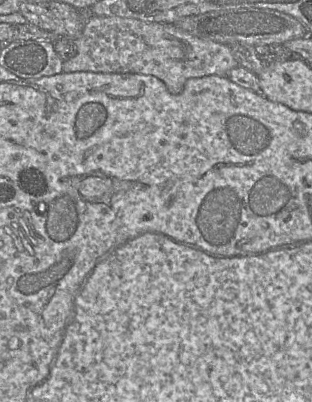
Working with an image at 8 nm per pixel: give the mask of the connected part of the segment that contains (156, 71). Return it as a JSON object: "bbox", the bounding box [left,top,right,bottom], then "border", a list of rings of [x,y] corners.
{"bbox":[62,16,239,94],"border":[[[91,16],[85,23],[81,35],[74,40],[76,55],[63,62],[62,72],[94,73],[136,73],[152,75],[160,79],[171,94],[182,92],[190,78],[217,75],[227,76],[228,72],[239,66],[232,55],[230,46],[211,40],[202,40],[181,30],[172,23],[145,22],[134,18]]]}

